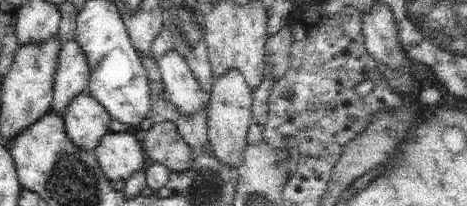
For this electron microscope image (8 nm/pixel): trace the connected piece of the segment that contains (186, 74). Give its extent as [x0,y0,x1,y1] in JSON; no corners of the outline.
[158,49,211,113]

